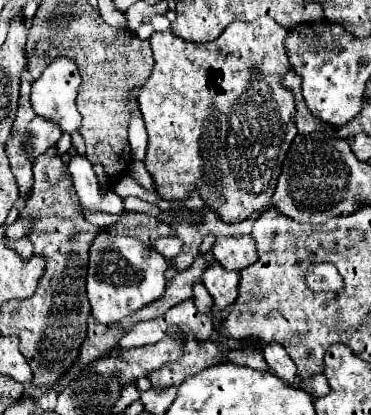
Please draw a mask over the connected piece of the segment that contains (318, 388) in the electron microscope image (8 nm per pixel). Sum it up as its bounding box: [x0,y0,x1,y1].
[301,375,329,397]

